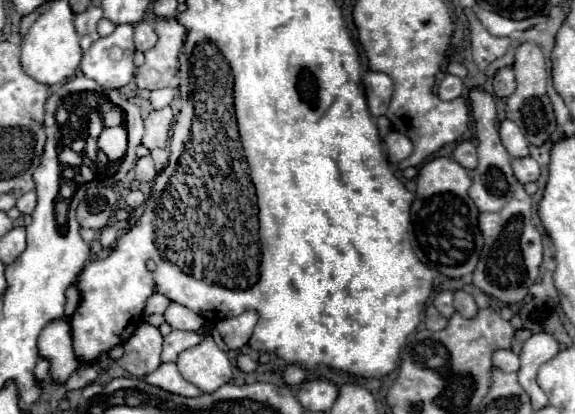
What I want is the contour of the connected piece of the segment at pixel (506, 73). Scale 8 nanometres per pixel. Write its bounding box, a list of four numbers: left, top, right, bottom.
[492,66,516,98]

